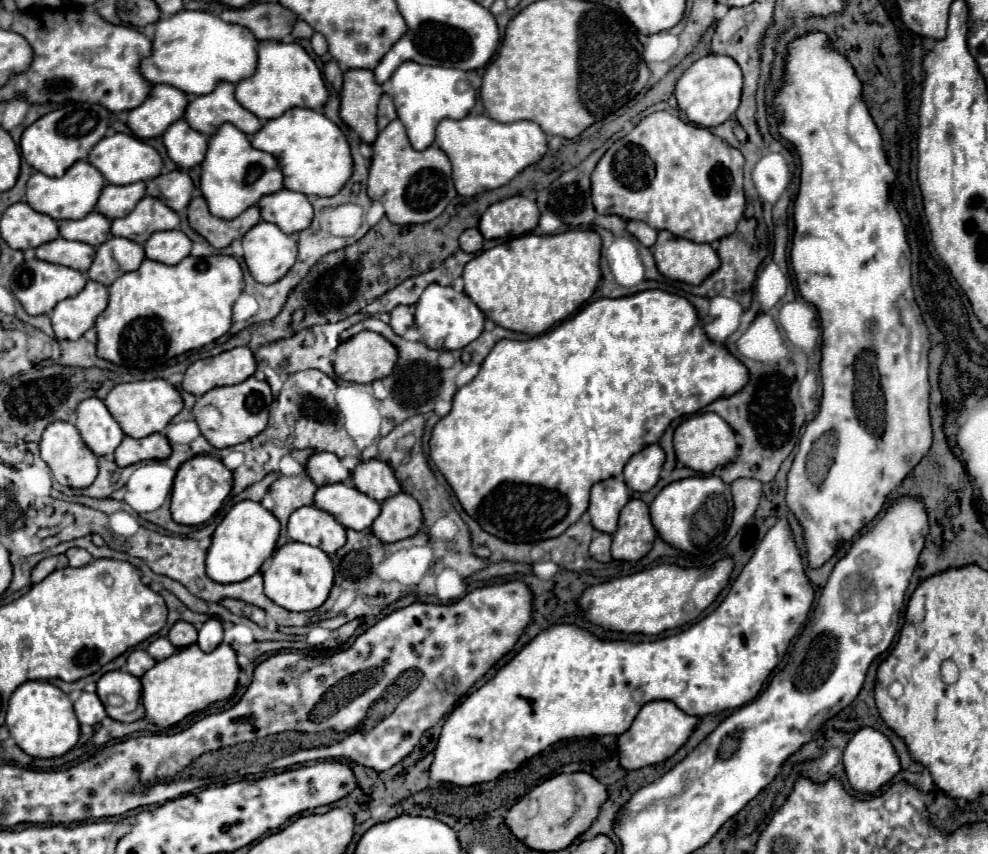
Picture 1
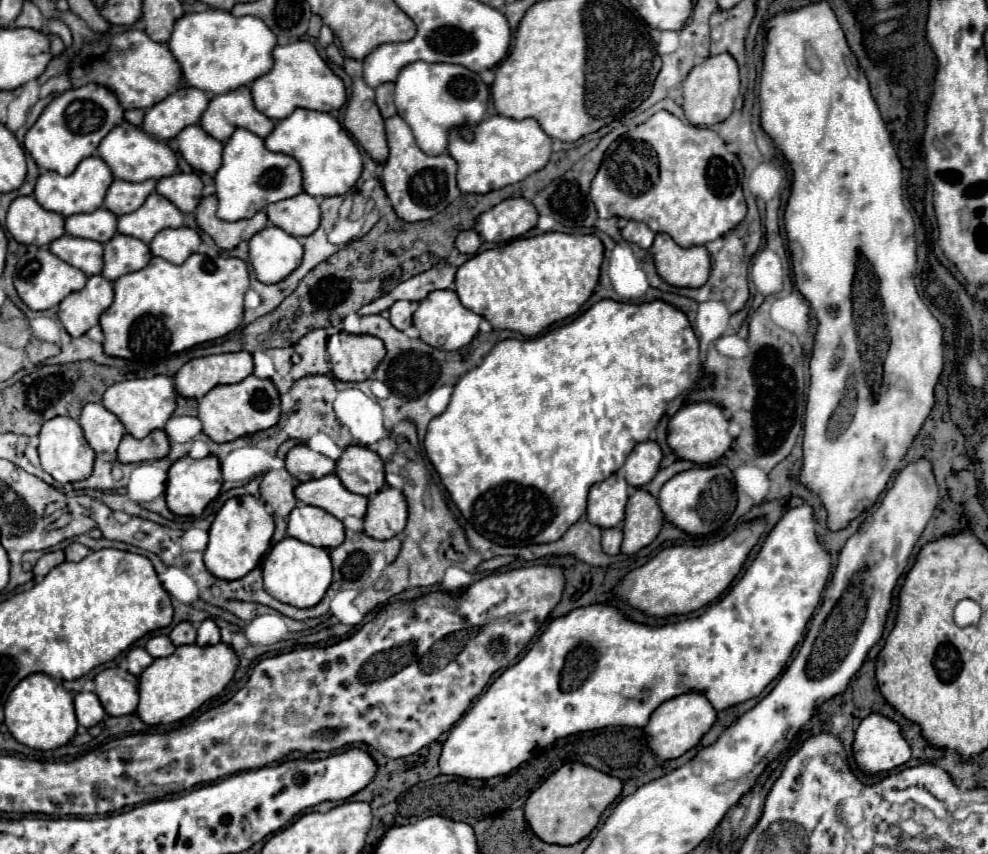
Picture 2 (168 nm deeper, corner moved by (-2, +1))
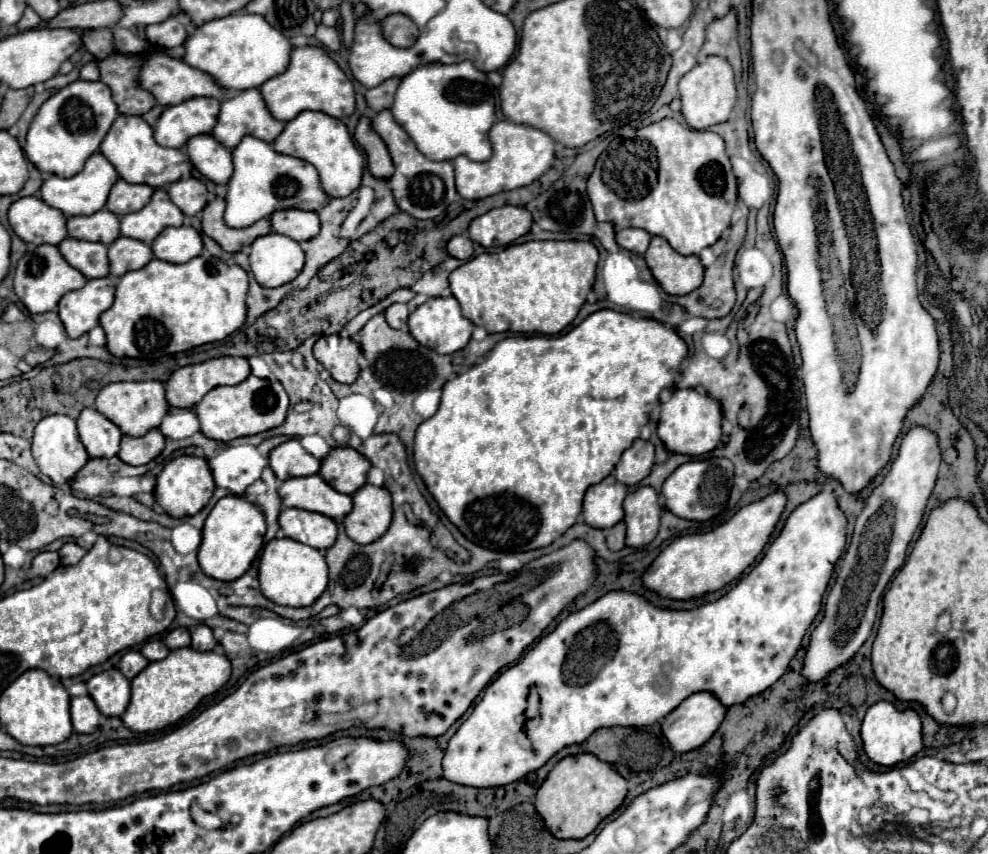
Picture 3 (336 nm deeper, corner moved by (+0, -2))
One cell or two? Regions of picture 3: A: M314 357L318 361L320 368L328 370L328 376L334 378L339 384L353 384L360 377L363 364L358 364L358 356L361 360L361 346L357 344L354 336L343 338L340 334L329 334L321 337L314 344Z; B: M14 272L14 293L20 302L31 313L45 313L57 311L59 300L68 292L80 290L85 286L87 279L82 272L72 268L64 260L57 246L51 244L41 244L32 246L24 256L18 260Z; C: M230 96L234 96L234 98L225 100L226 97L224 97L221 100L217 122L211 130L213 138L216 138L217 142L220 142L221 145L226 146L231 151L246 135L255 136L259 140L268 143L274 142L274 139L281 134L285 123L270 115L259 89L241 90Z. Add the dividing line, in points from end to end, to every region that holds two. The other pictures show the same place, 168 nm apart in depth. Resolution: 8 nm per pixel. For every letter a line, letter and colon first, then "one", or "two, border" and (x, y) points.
A: one
B: one
C: one

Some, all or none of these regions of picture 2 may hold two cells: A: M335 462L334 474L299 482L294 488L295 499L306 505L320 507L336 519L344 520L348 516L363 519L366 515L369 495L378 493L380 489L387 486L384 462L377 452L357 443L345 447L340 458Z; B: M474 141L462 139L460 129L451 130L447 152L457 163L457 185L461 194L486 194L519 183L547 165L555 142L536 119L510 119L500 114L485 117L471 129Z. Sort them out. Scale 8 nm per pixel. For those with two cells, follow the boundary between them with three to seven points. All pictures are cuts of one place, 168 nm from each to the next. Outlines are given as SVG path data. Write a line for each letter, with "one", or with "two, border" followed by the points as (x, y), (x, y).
A: two, border (335, 473), (335, 476), (349, 490), (358, 494), (364, 494), (367, 497)
B: one

